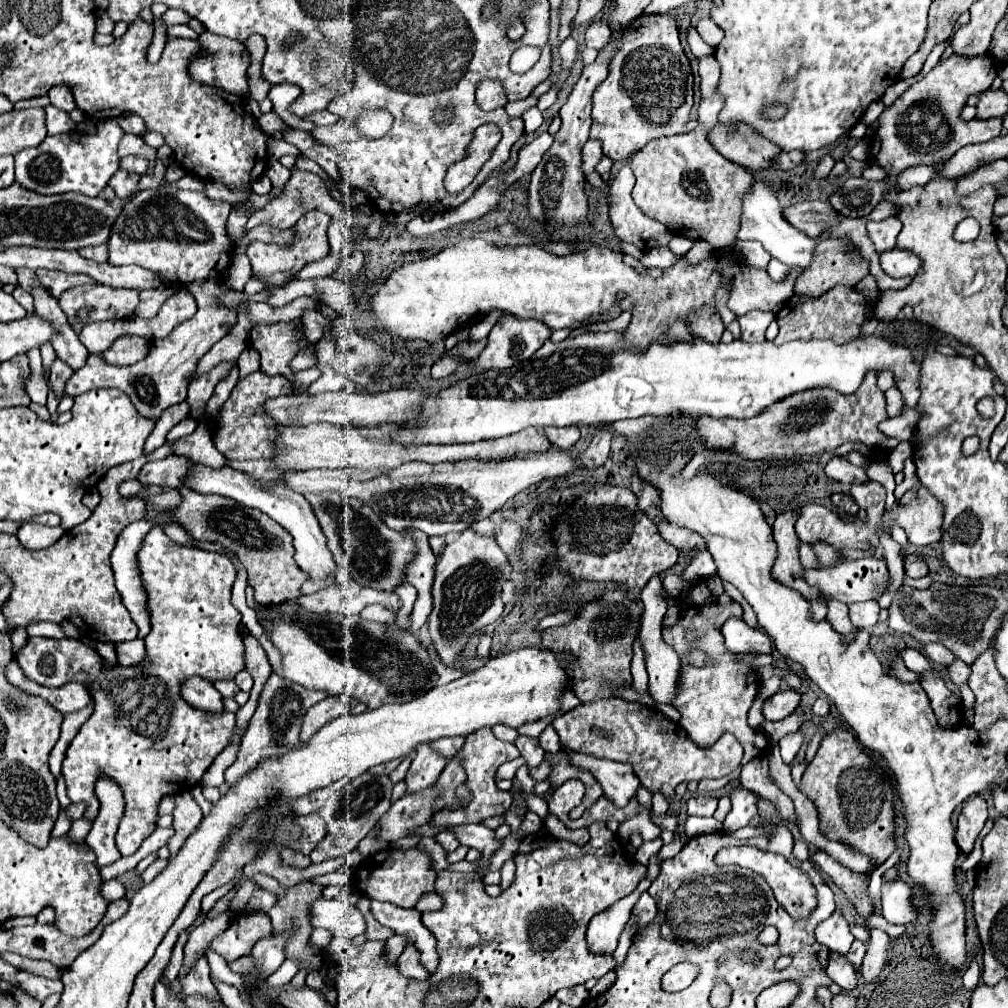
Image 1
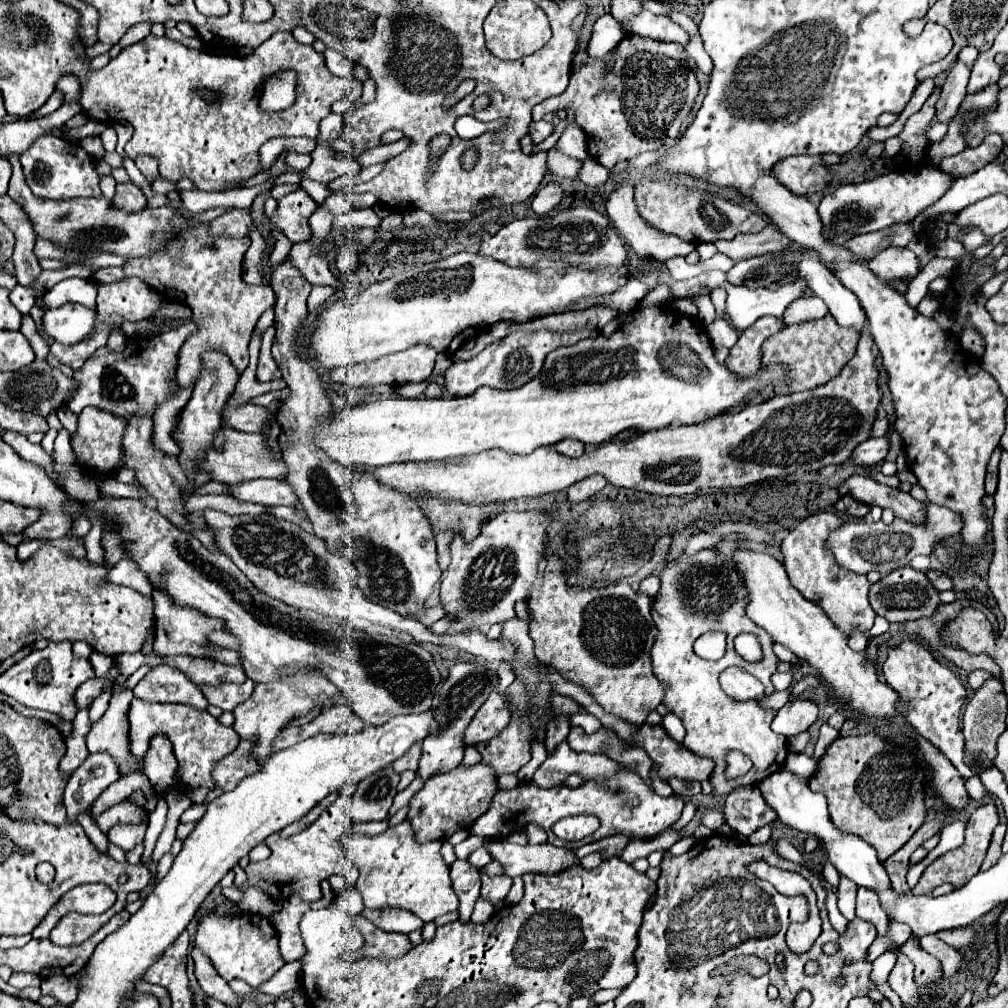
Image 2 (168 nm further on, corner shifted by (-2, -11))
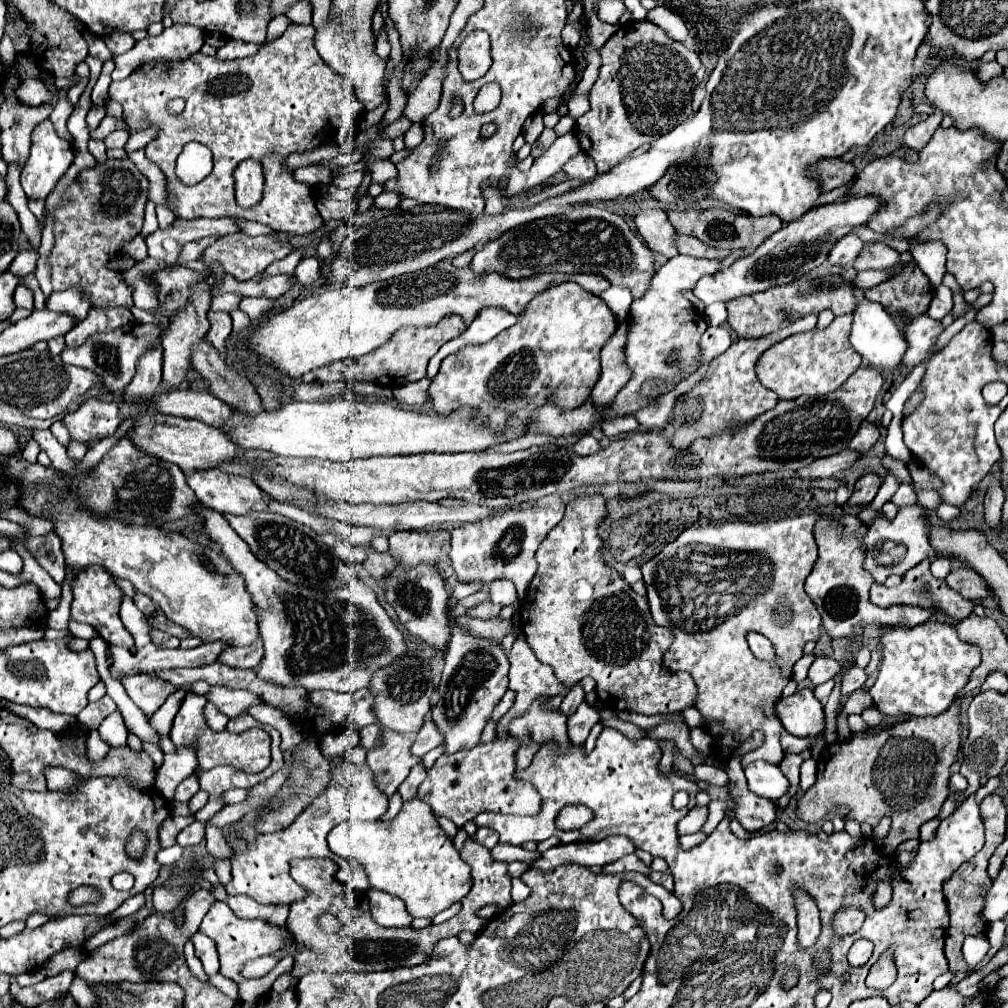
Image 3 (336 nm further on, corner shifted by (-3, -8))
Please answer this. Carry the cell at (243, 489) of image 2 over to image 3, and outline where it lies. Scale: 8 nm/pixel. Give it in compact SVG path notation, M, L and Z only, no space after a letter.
M218 467L196 471L186 481L200 503L220 513L244 515L264 497L260 487L250 477L234 475Z

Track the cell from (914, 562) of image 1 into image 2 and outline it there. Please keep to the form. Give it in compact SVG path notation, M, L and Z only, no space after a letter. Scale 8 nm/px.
M929 570L927 578L931 578L931 584L935 584L935 588L939 588L939 592L941 590L951 590L951 580L945 574L941 574L937 570Z

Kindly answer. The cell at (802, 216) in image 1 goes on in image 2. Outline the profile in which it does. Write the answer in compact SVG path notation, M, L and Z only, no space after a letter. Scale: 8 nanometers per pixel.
M767 224L761 232L741 234L741 236L735 236L733 240L729 240L729 242L715 242L715 246L721 254L739 262L743 258L779 252L783 248L795 246L795 242L791 242L791 238L787 238L777 226Z

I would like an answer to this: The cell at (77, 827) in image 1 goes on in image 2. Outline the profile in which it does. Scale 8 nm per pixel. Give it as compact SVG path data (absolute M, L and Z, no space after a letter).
M119 802L119 804L115 804L115 806L111 806L109 810L105 810L95 822L97 822L97 826L101 828L101 832L105 832L107 834L107 830L113 826L113 824L117 824L117 822L137 822L141 818L141 812L139 812L139 808L135 808L135 806L131 806L131 802Z

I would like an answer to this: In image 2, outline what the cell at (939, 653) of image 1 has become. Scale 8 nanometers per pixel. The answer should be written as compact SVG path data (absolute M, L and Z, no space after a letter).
M977 670L977 672L967 672L967 684L971 688L979 688L979 684L983 684L985 680L989 680L991 674L985 670Z

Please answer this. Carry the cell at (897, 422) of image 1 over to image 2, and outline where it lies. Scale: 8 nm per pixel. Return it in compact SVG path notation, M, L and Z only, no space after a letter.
M889 436L869 438L863 444L859 444L859 448L855 448L855 452L851 456L851 462L859 464L859 466L863 466L863 464L877 464L877 462L885 460L889 448L891 448Z

